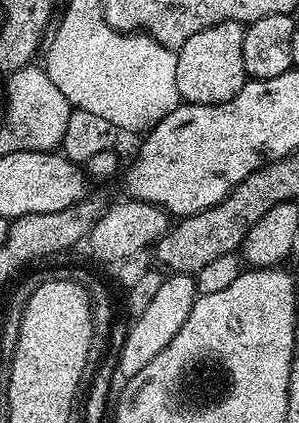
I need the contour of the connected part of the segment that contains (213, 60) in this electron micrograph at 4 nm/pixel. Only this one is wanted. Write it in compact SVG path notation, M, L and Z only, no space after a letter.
M226 21L205 27L205 31L197 31L193 39L185 39L185 43L177 50L177 91L186 104L225 103L233 99L237 91L241 91L249 79L243 58L243 31L244 26L240 22Z

